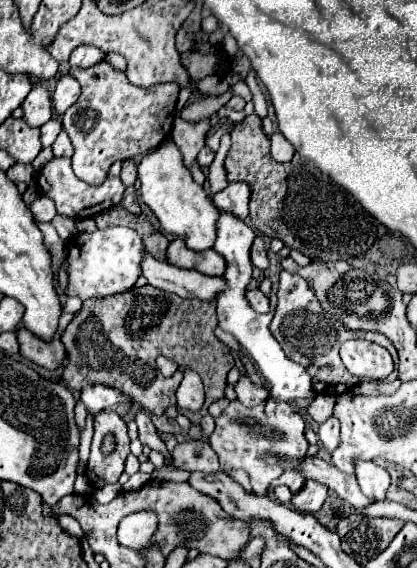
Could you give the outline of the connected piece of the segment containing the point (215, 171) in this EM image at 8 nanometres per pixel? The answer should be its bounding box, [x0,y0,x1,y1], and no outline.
[208,133,230,193]

